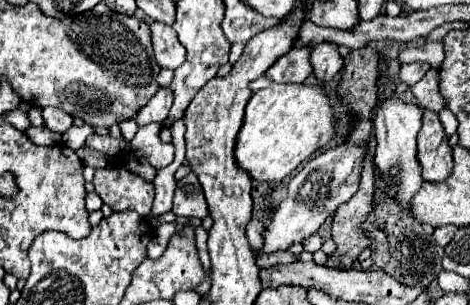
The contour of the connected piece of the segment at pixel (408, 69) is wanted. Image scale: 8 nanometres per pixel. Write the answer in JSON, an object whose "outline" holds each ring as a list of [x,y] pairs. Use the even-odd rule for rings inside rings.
{"outline":[[[404,63],[400,67],[400,81],[408,83],[408,85],[414,85],[424,77],[424,73],[428,69],[430,69],[428,63]]]}

